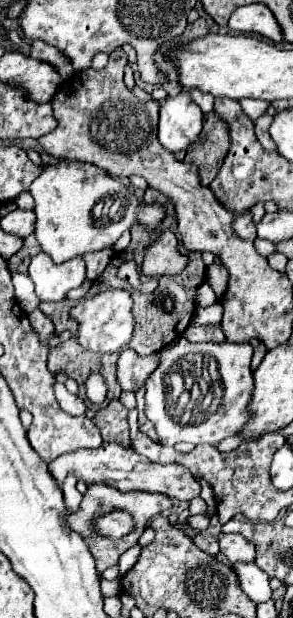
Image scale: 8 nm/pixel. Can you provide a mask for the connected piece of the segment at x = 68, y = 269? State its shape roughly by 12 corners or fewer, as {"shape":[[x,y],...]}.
{"shape":[[41,251],[29,277],[41,301],[61,301],[86,280],[82,256],[57,265]]}

